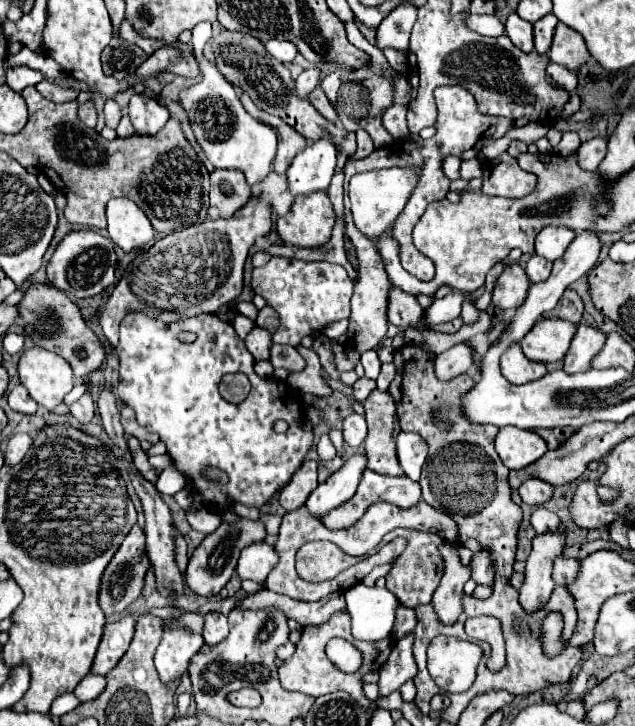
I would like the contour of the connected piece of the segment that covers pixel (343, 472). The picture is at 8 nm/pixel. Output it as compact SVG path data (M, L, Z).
M357 451L337 473L333 473L325 483L321 483L307 499L305 509L315 519L323 519L329 511L349 501L355 495L361 473L367 467L367 459L363 451Z

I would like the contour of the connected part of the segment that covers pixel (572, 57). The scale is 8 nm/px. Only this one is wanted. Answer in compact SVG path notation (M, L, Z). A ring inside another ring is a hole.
M559 23L555 27L555 37L549 49L549 61L559 63L573 71L573 69L579 69L589 57L591 55L585 47L583 37L577 31L573 31L571 27Z

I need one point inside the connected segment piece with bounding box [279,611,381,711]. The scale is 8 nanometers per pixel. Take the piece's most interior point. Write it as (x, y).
(309, 671)

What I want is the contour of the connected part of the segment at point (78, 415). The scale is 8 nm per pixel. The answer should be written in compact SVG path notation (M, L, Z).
M85 393L79 401L75 401L71 405L71 415L81 423L81 425L87 425L93 421L95 417L95 405L93 405L93 399L89 393Z

